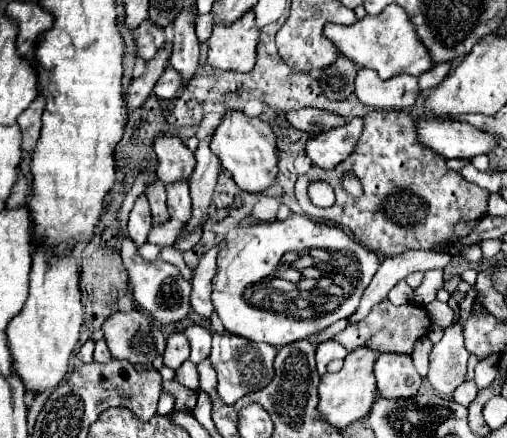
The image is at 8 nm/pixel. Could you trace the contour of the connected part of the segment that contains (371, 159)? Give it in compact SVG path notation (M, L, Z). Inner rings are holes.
M371 110L363 116L363 134L357 144L357 152L351 154L343 164L339 164L333 170L323 170L319 166L311 166L311 170L297 178L295 184L295 196L301 206L301 210L309 218L325 218L343 230L349 230L357 242L367 246L369 250L381 254L381 256L397 256L407 250L431 250L435 244L445 242L453 226L461 220L479 220L487 212L487 190L481 190L477 184L463 180L455 170L449 170L445 164L445 158L441 154L435 154L431 148L423 146L415 134L415 120L405 112L397 110ZM351 172L359 178L363 186L363 196L355 198L347 194L341 186L341 178ZM313 180L325 180L335 190L335 204L331 208L317 208L311 204L307 196L307 186Z

